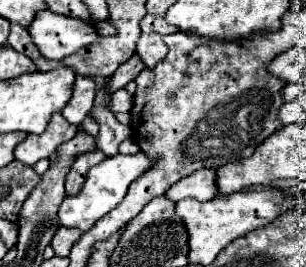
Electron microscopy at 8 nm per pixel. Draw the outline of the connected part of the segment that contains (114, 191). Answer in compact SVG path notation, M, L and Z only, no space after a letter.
M139 151L135 155L121 155L119 153L113 157L107 157L105 161L101 161L99 165L95 165L87 173L87 181L77 195L65 197L65 201L61 203L61 209L59 209L61 225L63 227L77 227L81 231L89 231L97 219L107 215L111 209L115 209L123 201L129 185L139 175L143 175L147 169L151 169L153 165L155 165L155 161L151 157L147 157L147 153L143 153L143 151Z

